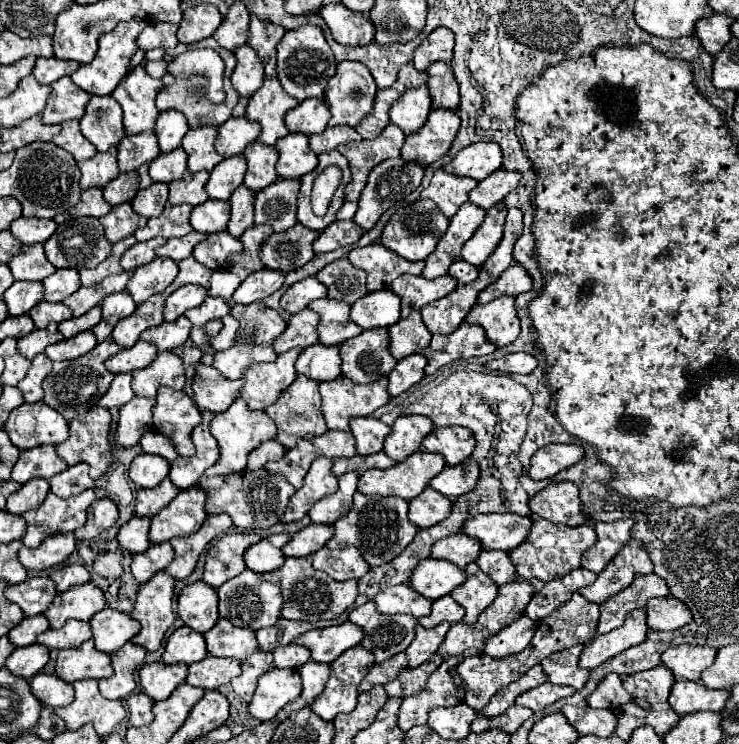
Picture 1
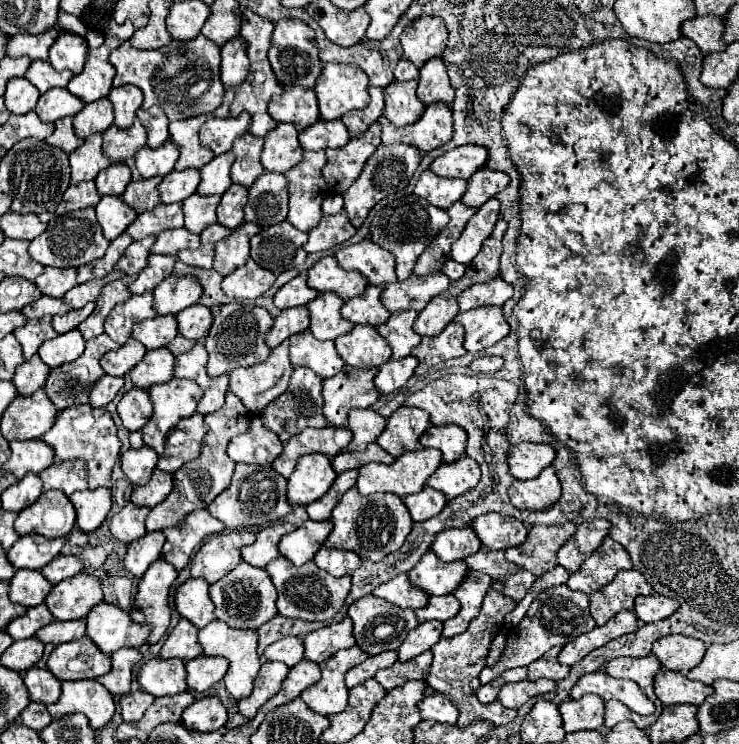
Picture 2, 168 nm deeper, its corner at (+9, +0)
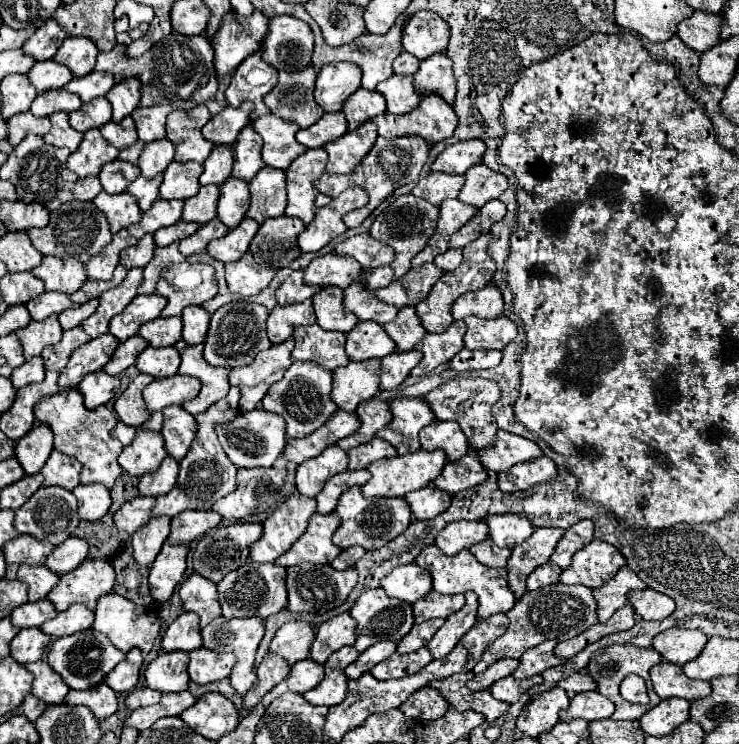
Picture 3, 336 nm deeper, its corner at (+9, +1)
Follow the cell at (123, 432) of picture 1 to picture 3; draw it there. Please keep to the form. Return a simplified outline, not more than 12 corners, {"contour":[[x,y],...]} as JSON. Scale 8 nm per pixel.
{"contour":[[137,375],[115,401],[125,425],[139,427],[149,419],[141,391],[153,381]]}

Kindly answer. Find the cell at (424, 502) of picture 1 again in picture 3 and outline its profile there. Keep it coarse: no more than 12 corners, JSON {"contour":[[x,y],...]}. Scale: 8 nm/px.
{"contour":[[433,485],[407,493],[415,519],[435,519],[451,495]]}

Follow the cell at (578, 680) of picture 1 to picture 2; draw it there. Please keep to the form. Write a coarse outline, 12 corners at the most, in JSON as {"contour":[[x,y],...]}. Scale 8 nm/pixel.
{"contour":[[561,646],[527,666],[527,680],[563,680],[569,666],[559,664]]}

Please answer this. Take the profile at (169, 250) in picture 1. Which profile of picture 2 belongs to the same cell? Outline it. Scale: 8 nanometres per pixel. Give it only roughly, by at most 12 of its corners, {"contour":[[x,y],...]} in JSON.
{"contour":[[187,228],[163,230],[151,246],[153,254],[195,250],[199,236]]}

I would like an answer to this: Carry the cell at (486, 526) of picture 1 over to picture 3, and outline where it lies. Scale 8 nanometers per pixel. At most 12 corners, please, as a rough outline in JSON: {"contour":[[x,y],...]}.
{"contour":[[523,515],[485,519],[497,547],[515,547],[533,533]]}

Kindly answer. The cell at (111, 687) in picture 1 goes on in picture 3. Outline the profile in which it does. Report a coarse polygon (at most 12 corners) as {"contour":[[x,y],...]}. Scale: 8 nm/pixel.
{"contour":[[131,649],[105,677],[113,691],[131,691],[139,681],[143,657]]}

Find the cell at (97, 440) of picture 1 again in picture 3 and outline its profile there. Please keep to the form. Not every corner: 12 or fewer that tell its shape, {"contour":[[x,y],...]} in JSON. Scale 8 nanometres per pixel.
{"contour":[[77,389],[35,405],[55,449],[83,463],[81,483],[111,489],[123,451],[107,407]]}

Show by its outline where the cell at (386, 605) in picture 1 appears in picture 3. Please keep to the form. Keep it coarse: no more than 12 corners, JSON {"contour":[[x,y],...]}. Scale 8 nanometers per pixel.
{"contour":[[399,565],[381,581],[389,597],[415,603],[433,591],[429,571]]}

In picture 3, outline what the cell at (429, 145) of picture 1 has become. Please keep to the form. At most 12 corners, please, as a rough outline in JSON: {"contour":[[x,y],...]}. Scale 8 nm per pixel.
{"contour":[[437,93],[373,119],[381,137],[449,139],[457,115]]}

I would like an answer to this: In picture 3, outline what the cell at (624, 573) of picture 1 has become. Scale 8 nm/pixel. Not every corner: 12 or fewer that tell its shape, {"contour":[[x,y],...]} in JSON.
{"contour":[[593,539],[577,551],[561,583],[595,589],[609,581],[625,557]]}

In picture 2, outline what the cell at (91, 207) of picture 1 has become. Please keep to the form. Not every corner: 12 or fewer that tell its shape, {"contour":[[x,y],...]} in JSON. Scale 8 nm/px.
{"contour":[[93,180],[69,186],[63,196],[67,212],[95,206]]}

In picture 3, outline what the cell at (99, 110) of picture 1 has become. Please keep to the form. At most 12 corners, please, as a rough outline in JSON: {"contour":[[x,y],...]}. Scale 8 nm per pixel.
{"contour":[[95,99],[73,111],[69,123],[85,133],[111,121],[111,103]]}

